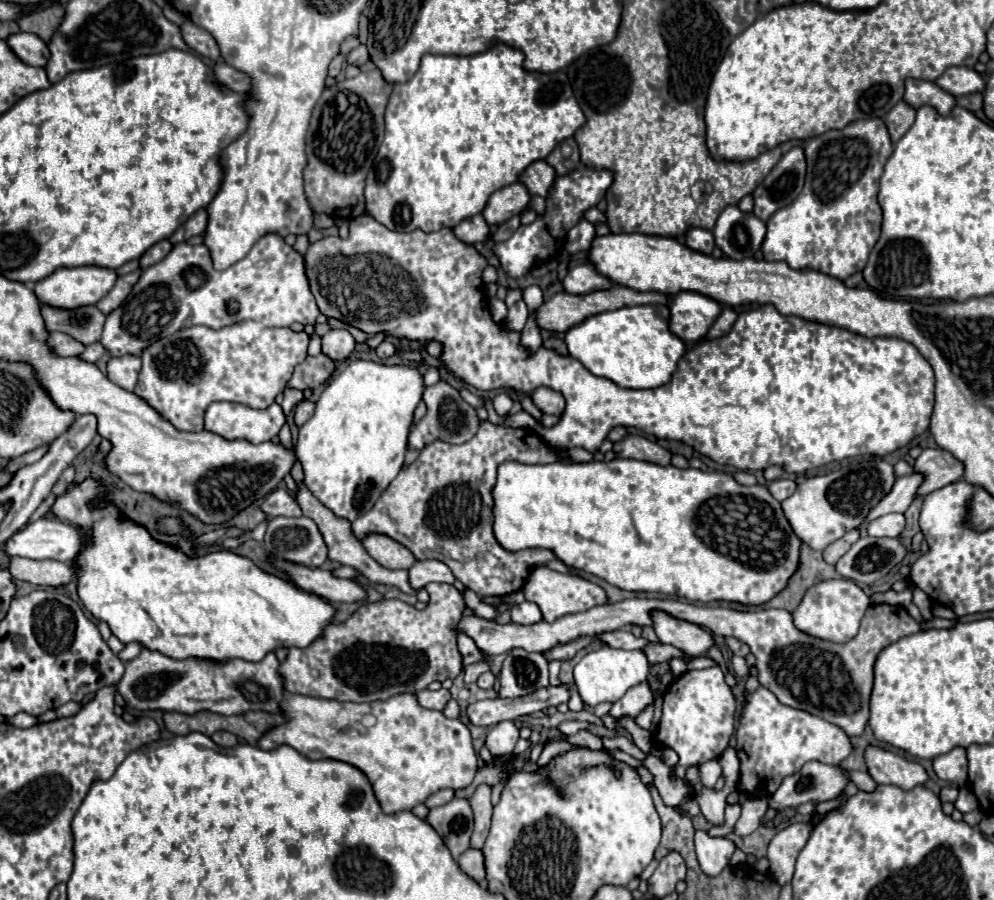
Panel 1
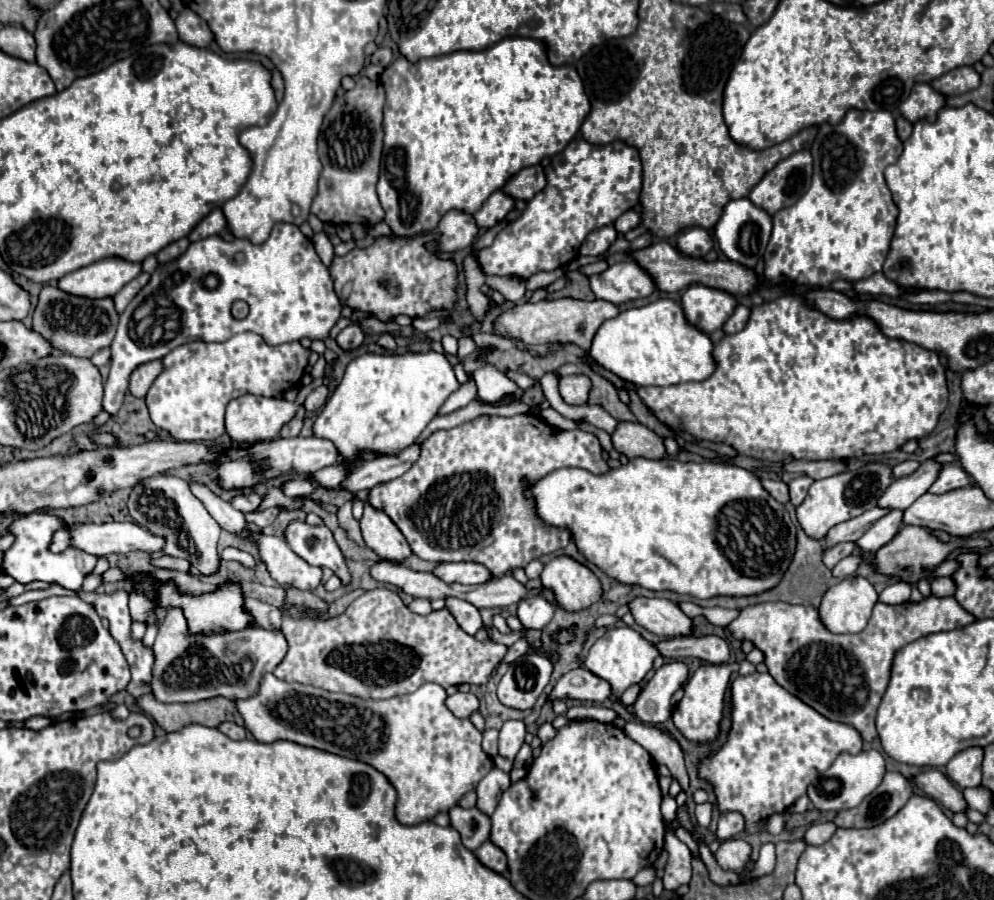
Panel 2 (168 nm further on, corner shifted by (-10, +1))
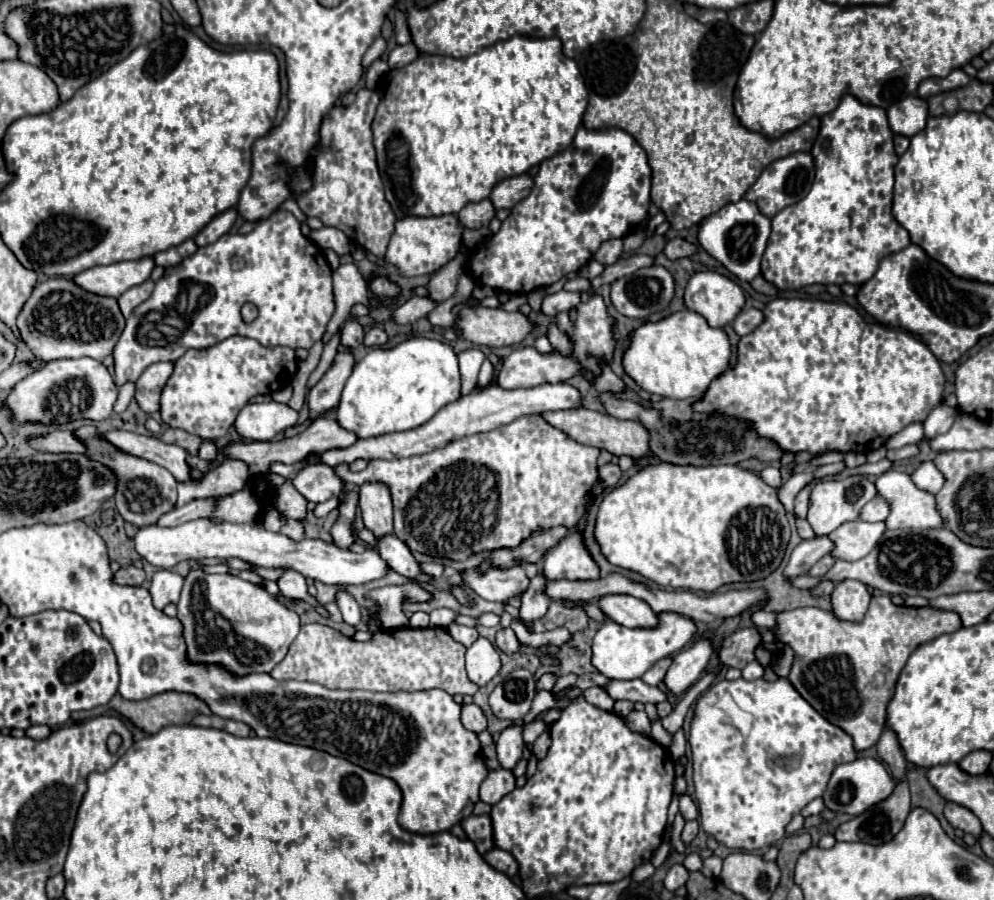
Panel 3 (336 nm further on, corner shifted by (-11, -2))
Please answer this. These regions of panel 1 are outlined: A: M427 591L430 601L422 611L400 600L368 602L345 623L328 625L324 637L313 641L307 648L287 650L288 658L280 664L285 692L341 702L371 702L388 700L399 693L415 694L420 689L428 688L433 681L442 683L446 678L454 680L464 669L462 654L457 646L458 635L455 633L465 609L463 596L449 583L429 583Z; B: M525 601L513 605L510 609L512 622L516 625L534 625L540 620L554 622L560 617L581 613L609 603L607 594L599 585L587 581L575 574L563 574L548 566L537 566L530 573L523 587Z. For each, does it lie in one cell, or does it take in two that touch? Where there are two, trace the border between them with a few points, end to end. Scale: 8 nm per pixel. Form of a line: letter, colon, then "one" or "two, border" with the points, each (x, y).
A: one
B: two, border (525, 600), (530, 600), (539, 609), (543, 619)

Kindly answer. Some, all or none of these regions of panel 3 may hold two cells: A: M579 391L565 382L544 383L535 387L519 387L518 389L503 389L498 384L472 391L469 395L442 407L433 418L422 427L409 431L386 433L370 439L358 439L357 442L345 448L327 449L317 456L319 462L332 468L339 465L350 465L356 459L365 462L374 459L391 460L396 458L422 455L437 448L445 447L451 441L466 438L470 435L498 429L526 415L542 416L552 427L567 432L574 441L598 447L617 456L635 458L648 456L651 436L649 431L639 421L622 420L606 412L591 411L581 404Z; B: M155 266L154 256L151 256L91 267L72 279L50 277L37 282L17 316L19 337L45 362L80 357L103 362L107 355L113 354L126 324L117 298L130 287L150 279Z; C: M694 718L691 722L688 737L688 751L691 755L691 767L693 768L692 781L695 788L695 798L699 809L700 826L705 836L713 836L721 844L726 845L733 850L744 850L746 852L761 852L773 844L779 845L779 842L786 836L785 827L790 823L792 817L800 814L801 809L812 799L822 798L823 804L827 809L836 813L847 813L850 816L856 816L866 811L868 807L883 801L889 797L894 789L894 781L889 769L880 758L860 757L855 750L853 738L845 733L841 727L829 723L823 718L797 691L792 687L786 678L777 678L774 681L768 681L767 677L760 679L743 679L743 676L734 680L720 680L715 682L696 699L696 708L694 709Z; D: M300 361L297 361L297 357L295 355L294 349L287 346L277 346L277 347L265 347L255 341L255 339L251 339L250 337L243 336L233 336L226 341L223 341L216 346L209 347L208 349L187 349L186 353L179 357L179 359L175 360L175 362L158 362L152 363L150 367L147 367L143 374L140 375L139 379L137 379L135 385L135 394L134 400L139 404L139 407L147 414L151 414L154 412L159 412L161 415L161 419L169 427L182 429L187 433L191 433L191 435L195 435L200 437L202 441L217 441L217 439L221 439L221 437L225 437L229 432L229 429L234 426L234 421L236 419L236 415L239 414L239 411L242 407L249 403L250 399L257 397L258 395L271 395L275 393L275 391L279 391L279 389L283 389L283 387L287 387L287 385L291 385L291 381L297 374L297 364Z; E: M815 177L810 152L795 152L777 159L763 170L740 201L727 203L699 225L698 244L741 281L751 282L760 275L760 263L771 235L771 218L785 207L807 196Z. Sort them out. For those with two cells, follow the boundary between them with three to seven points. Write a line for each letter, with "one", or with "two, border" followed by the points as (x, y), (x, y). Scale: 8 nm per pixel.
A: two, border (581, 406), (545, 410), (542, 415)
B: two, border (72, 279), (77, 285), (88, 292), (116, 298)
C: two, border (858, 756), (840, 763), (831, 772), (823, 788), (822, 797)
D: two, border (173, 362), (172, 372), (160, 391), (158, 400), (159, 411)
E: two, border (744, 198), (751, 200), (770, 218)

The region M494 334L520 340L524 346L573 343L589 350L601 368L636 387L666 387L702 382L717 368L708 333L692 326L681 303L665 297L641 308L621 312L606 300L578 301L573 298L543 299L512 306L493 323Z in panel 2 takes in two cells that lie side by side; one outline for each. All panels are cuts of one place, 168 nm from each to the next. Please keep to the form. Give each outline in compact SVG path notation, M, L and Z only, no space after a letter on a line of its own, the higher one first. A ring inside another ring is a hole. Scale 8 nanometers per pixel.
M665 297L641 308L628 308L598 328L590 354L597 365L636 387L666 387L702 382L717 368L708 333L692 326L681 303Z
M559 298L543 299L535 303L529 301L504 310L494 320L493 332L510 340L520 340L524 346L573 343L581 346L583 350L589 350L592 339L602 323L611 320L620 312L618 305L599 299L578 301L573 298Z

